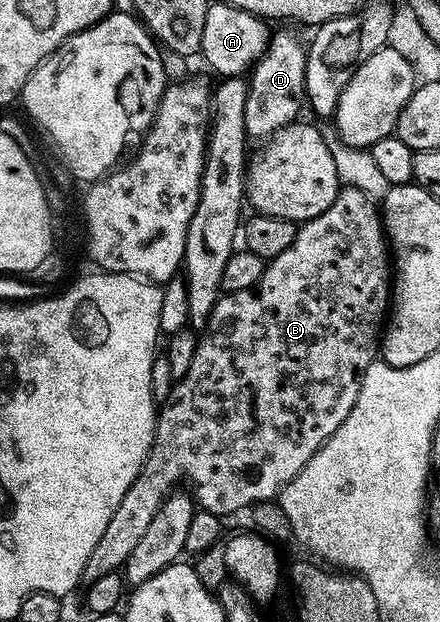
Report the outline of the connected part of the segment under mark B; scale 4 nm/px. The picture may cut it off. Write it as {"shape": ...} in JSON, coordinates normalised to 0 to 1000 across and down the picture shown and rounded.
{"shape":[[[777,301],[770,302],[764,320],[727,346],[707,355],[691,355],[677,362],[673,384],[664,384],[664,397],[655,404],[636,404],[607,424],[595,445],[575,465],[507,469],[495,479],[491,494],[482,494],[482,506],[468,516],[466,529],[457,531],[448,543],[443,571],[430,585],[427,600],[416,608],[398,611],[382,641],[366,646],[355,664],[350,680],[350,711],[336,725],[332,741],[323,746],[318,764],[291,783],[282,802],[273,802],[273,815],[264,815],[264,828],[245,834],[245,847],[236,847],[236,860],[200,892],[200,905],[191,905],[186,934],[202,937],[227,931],[227,924],[270,920],[284,910],[291,892],[318,873],[327,854],[336,854],[336,841],[345,841],[345,828],[364,822],[364,809],[373,809],[389,793],[407,785],[411,773],[432,773],[430,785],[452,820],[486,825],[495,833],[511,833],[511,825],[541,825],[566,820],[580,809],[614,809],[630,801],[643,783],[664,772],[675,760],[718,732],[718,725],[755,698],[791,674],[800,654],[814,640],[818,616],[827,596],[848,584],[864,568],[864,543],[873,534],[873,518],[882,510],[882,492],[891,484],[891,407],[882,399],[882,383],[868,367],[868,346],[855,323],[827,307]]]}

